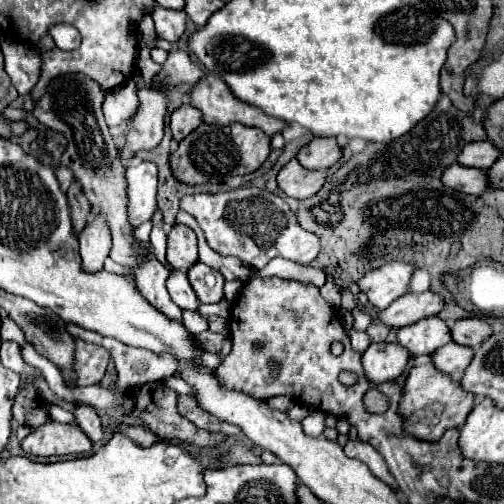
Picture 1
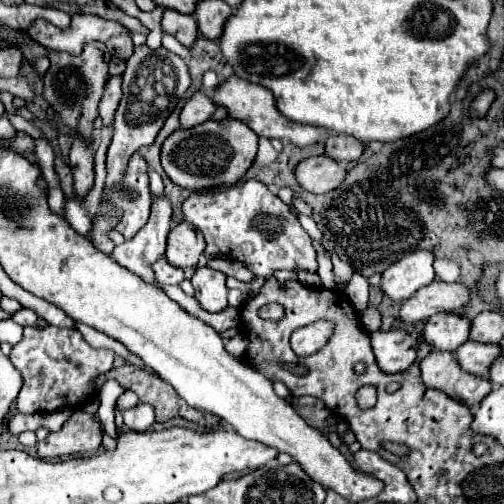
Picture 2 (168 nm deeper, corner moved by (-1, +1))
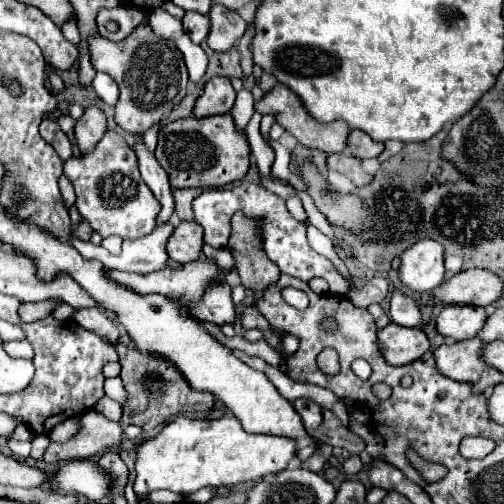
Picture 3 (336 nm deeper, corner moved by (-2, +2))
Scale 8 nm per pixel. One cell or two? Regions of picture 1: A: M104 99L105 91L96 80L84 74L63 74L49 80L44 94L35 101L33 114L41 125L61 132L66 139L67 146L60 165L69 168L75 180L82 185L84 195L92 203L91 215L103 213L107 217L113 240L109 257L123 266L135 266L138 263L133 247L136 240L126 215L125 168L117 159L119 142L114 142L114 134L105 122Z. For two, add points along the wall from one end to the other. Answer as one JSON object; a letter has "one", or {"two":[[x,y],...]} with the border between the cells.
{"A":"one"}

